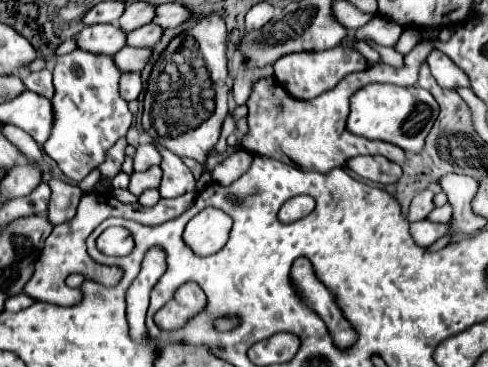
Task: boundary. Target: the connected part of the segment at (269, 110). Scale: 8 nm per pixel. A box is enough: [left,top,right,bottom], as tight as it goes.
[231,54,427,172]

